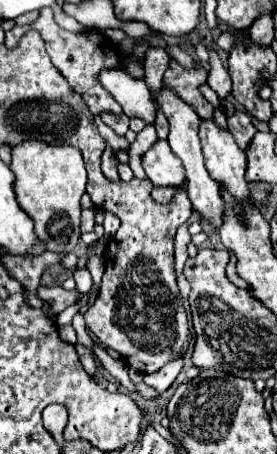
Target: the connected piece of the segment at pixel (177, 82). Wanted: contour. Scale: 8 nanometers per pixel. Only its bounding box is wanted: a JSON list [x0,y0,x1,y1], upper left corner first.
[163,64,215,120]

